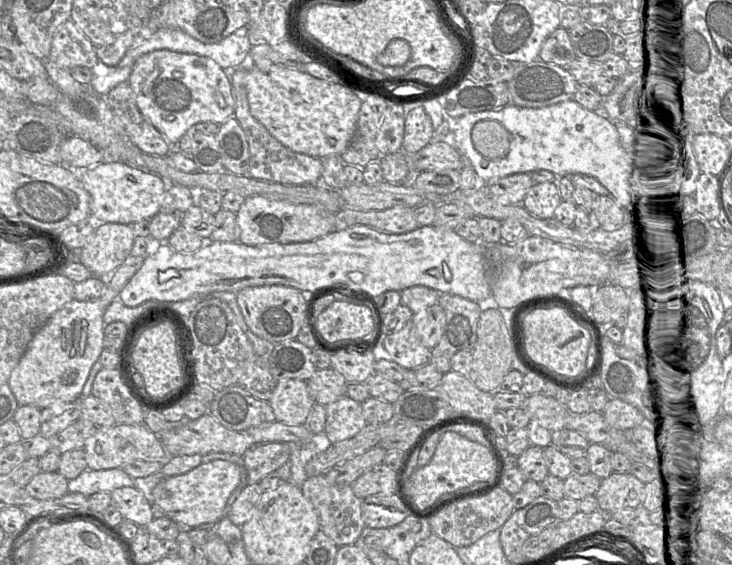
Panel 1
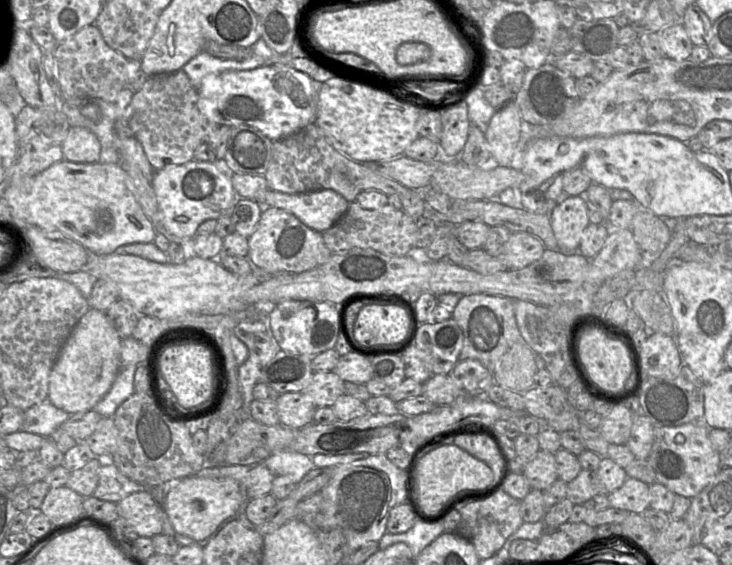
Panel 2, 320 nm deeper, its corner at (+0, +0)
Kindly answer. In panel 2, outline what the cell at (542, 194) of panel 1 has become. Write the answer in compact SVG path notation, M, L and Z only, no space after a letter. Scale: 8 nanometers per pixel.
M585 192L581 196L563 196L549 214L559 249L578 252L584 229L590 224Z

